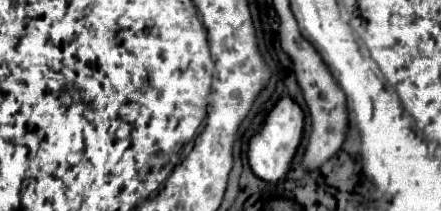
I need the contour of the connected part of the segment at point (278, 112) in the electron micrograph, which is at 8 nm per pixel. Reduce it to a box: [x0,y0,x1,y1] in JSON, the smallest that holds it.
[247,97,305,185]

